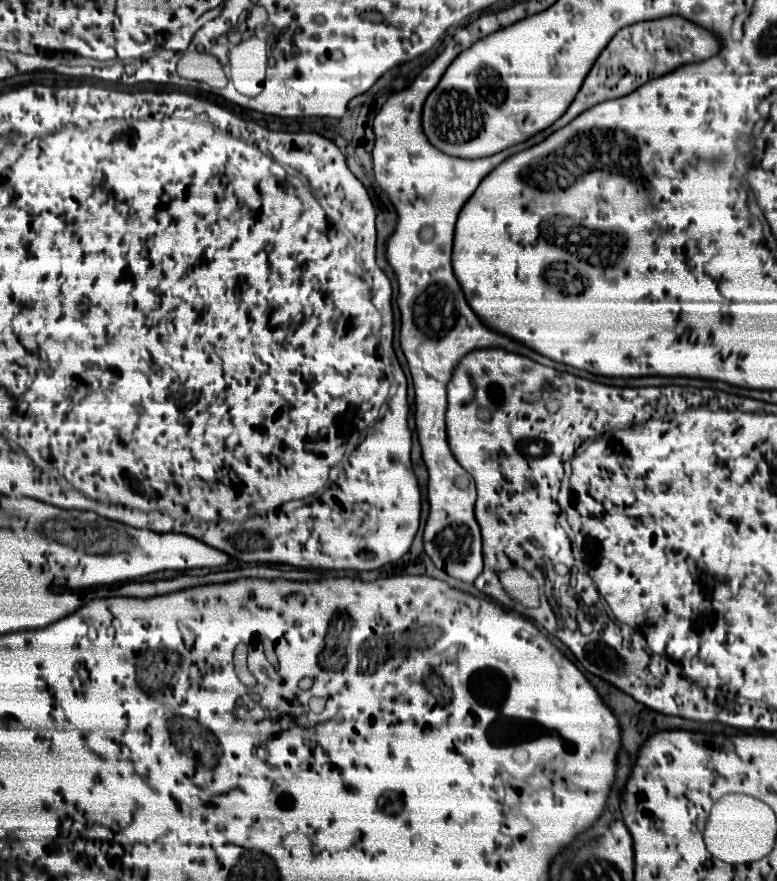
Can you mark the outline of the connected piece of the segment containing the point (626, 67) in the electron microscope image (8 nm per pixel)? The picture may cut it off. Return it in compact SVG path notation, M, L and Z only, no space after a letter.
M662 17L654 21L640 21L630 27L620 29L614 35L614 39L606 45L606 49L600 53L596 63L592 65L590 73L584 79L584 85L580 87L568 111L556 121L556 129L568 125L574 117L584 113L586 109L608 99L624 97L636 91L646 81L656 79L664 73L670 73L684 63L704 61L712 57L714 53L718 53L718 47L720 47L718 39L712 37L712 33L704 31L698 25L692 25L690 21L682 17Z

